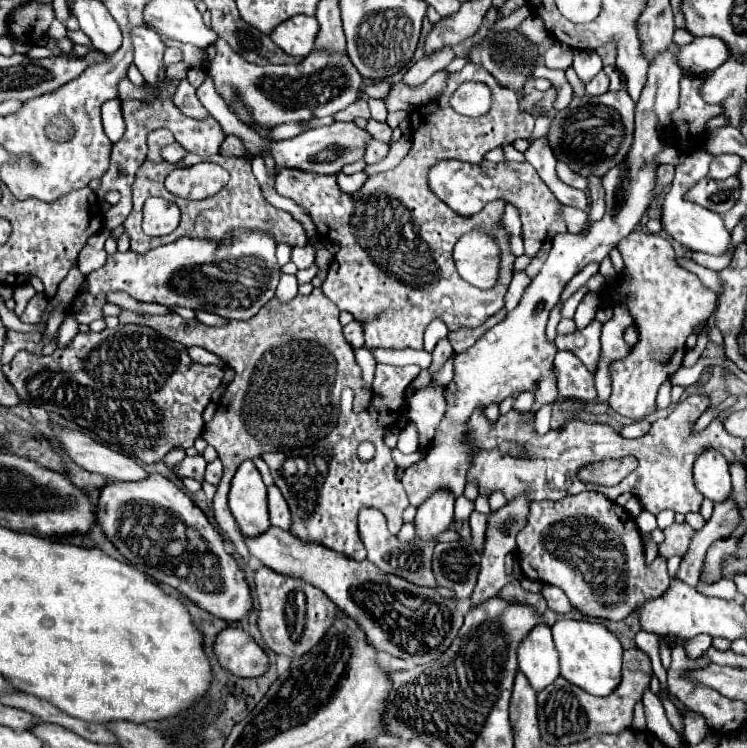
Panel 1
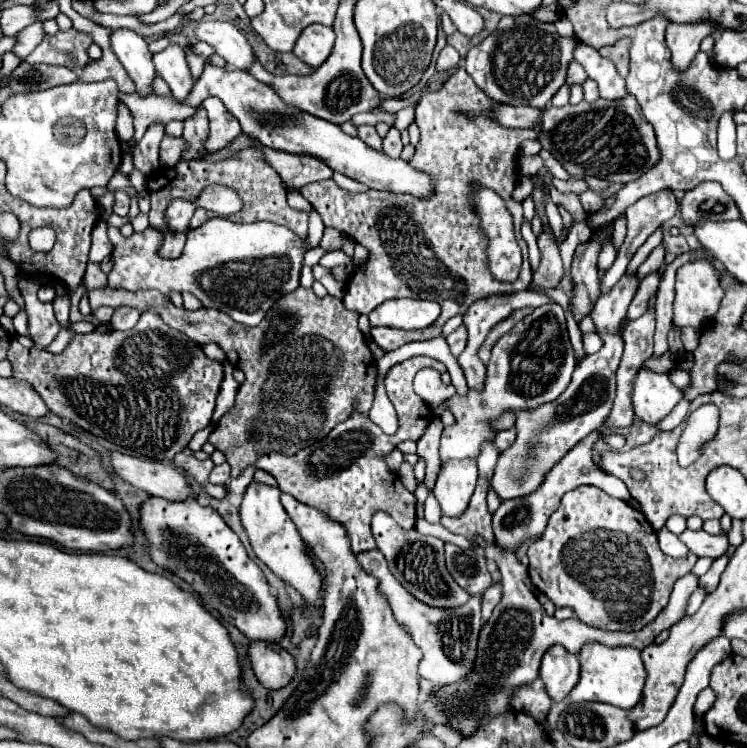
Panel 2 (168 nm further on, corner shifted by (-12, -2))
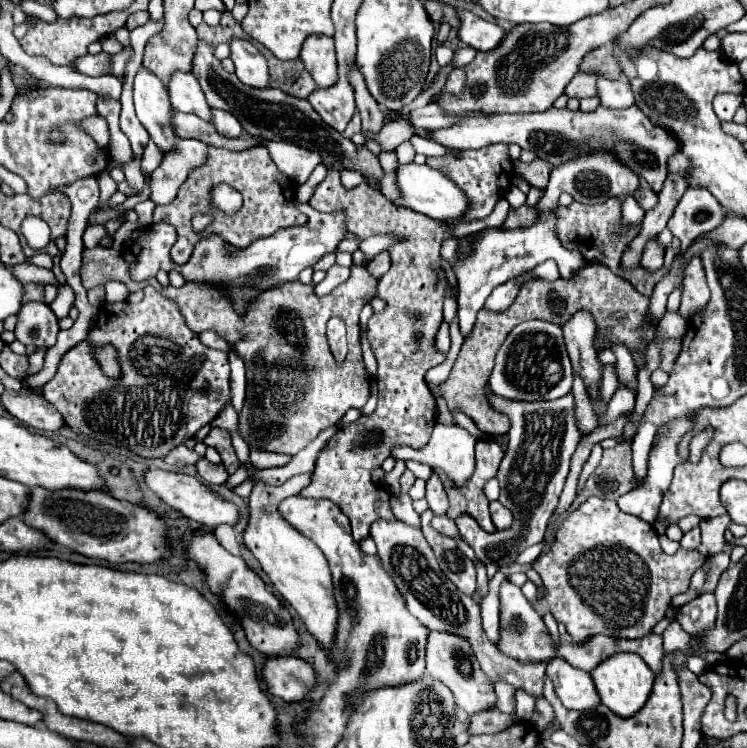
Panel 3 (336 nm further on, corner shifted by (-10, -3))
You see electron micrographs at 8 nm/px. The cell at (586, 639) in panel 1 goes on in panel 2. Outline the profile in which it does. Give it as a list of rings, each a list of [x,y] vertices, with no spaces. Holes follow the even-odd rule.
[[[586,643],[580,649],[578,659],[580,659],[580,679],[578,679],[576,687],[572,689],[572,693],[568,695],[570,699],[555,703],[550,709],[547,716],[550,732],[556,730],[558,717],[568,707],[570,701],[602,701],[602,703],[610,703],[620,709],[630,709],[642,697],[646,671],[644,671],[638,649],[634,649],[634,647],[608,647],[602,643]]]

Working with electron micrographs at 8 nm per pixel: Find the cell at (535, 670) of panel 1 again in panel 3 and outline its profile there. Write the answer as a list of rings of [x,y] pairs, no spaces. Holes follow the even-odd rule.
[[[552,658],[546,674],[552,678],[556,694],[568,710],[590,710],[600,704],[590,672],[578,670],[562,658]]]

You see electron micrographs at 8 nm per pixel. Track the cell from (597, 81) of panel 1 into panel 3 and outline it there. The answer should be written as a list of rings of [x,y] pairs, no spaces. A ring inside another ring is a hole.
[[[598,76],[598,92],[600,104],[606,108],[630,108],[634,104],[634,92],[626,78],[606,80],[604,76]]]

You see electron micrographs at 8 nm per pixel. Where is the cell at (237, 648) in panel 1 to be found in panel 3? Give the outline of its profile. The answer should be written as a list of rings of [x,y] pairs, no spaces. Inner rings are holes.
[[[278,656],[264,662],[264,680],[272,696],[286,702],[302,702],[316,686],[316,674],[310,662],[296,656]]]

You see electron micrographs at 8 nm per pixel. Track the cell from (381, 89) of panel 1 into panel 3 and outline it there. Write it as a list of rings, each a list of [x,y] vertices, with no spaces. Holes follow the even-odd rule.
[[[412,136],[410,138],[412,146],[416,148],[416,152],[424,154],[424,156],[446,156],[448,154],[448,148],[436,144],[436,142],[430,142],[430,140],[424,140],[420,136]]]

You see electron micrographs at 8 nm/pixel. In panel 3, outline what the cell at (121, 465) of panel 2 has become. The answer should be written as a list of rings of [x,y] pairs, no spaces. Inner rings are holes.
[[[148,470],[146,472],[146,484],[150,486],[152,492],[156,492],[168,506],[174,510],[182,512],[186,518],[198,522],[200,526],[206,526],[210,530],[228,524],[236,526],[240,520],[240,510],[234,502],[224,500],[218,492],[210,490],[206,484],[200,484],[196,478],[186,476],[186,474],[176,474],[176,472],[164,472],[164,470]]]

